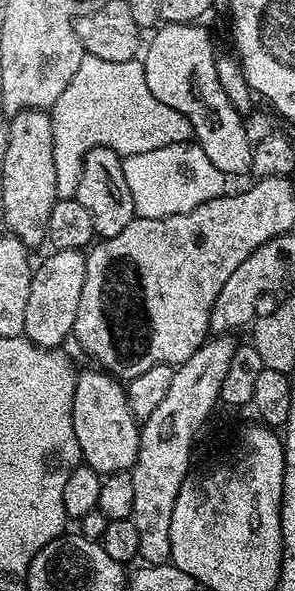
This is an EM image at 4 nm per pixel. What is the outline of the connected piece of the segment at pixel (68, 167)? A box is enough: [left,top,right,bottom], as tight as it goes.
[49,59,193,200]

